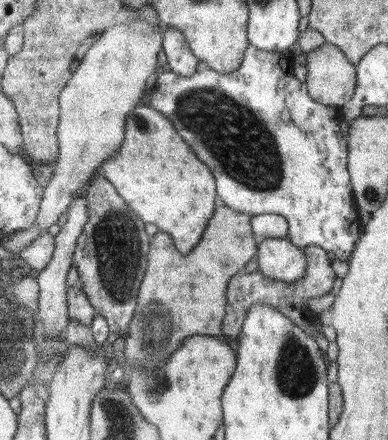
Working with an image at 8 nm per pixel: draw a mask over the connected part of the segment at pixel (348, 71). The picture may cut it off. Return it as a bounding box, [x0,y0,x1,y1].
[306,42,356,107]

